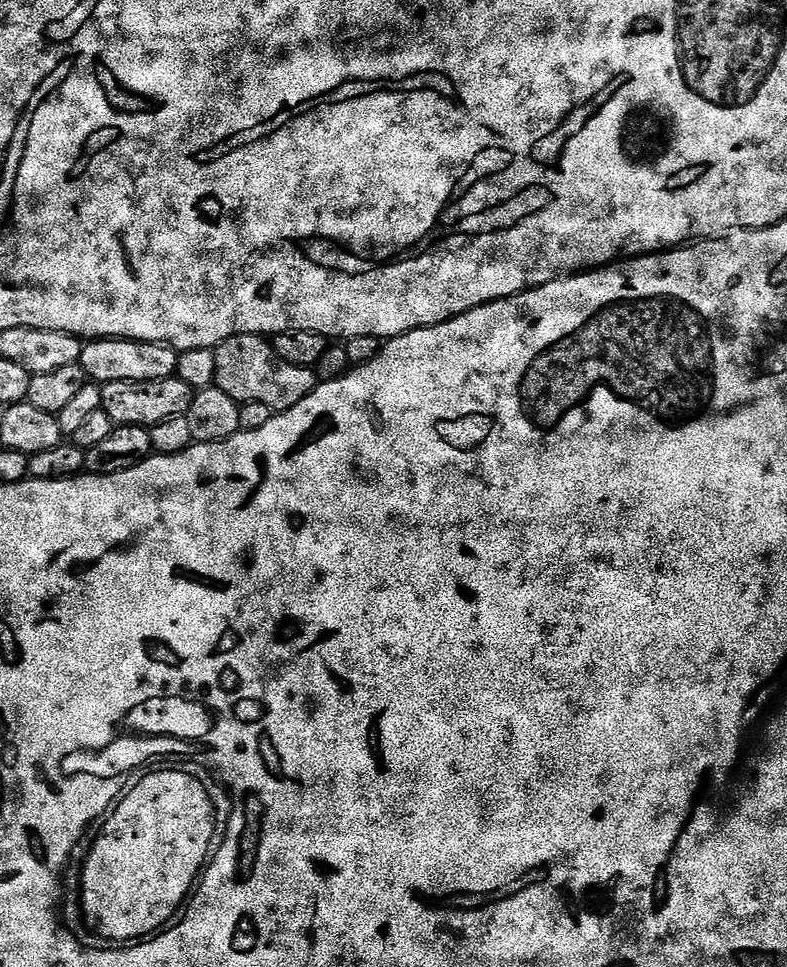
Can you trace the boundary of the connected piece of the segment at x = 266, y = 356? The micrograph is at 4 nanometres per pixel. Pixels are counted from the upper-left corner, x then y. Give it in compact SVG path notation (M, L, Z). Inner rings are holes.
M254 334L231 336L214 351L218 365L215 387L226 390L226 394L230 394L230 398L237 400L240 405L262 402L270 406L273 413L285 412L298 406L298 402L302 402L302 398L313 392L318 383L315 368L294 366L294 362L278 358L278 354L272 348L271 339L262 336Z

